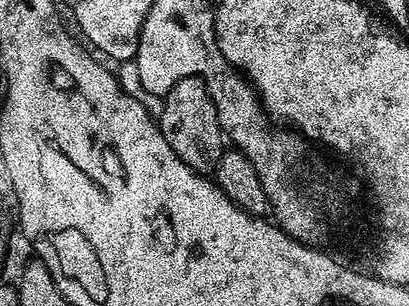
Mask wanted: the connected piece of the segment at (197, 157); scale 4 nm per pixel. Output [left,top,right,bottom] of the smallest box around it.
[158,75,226,173]

